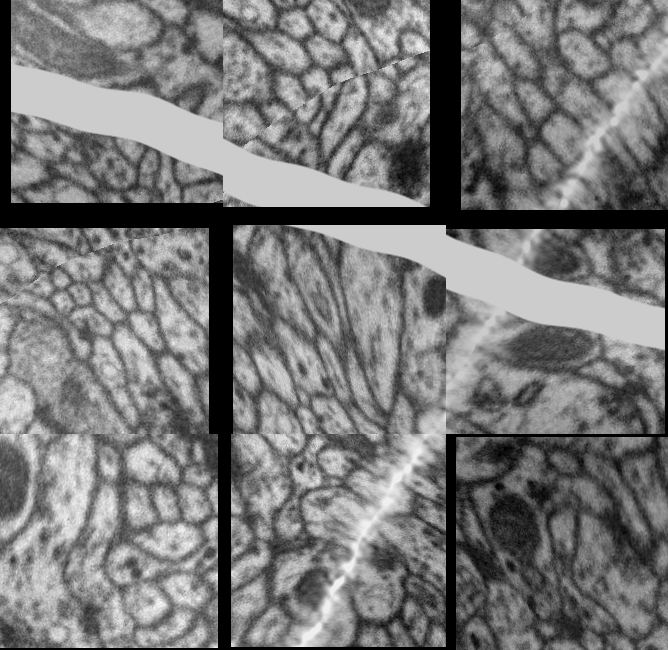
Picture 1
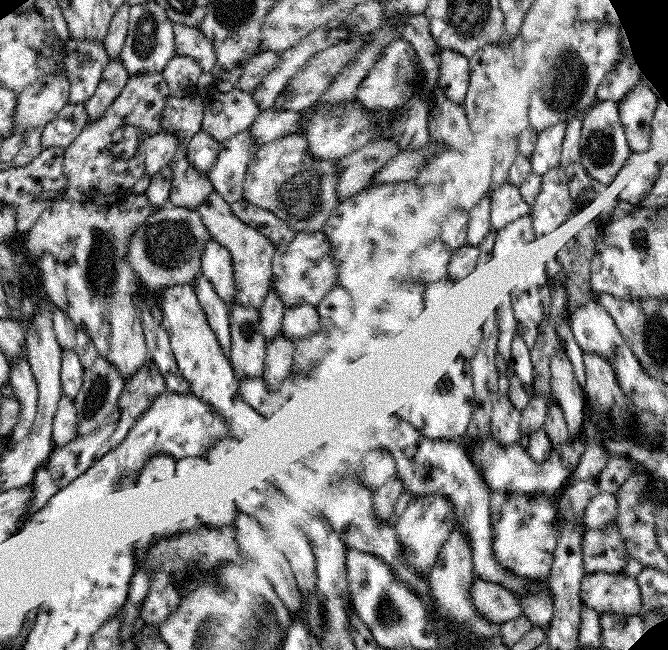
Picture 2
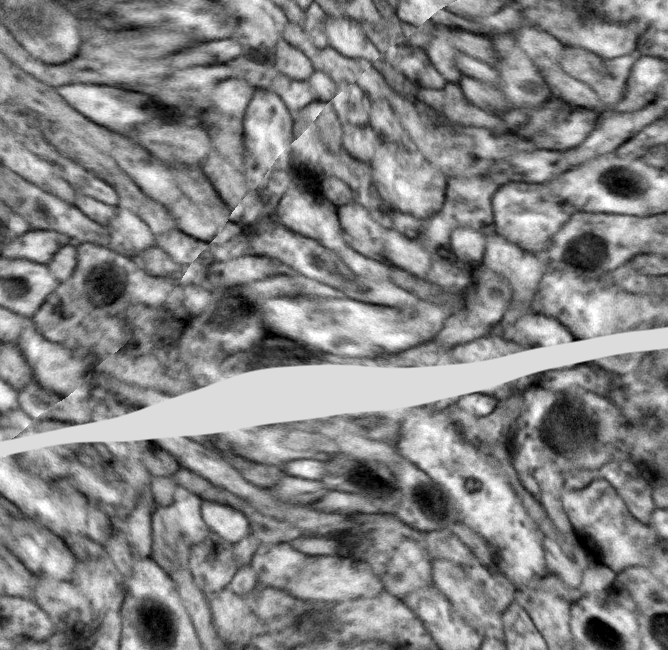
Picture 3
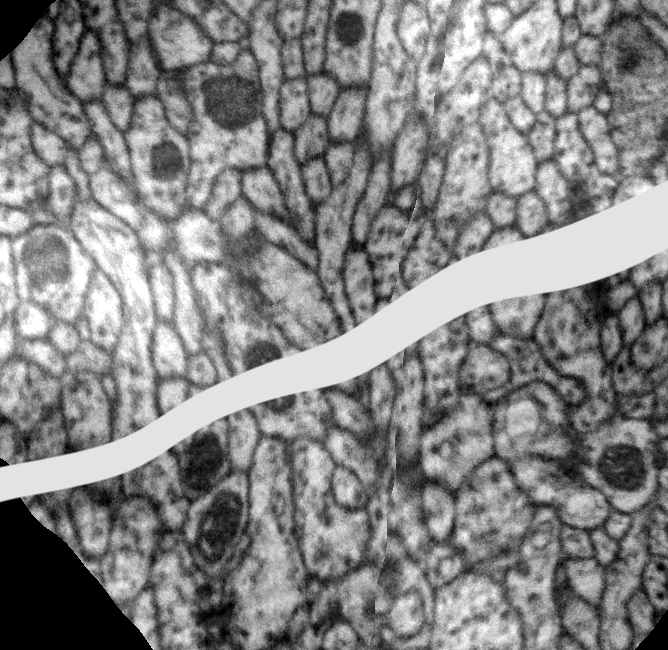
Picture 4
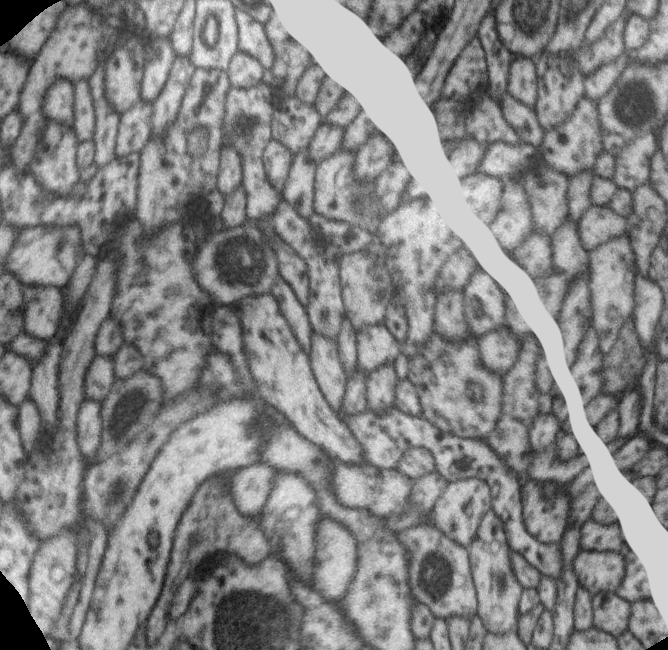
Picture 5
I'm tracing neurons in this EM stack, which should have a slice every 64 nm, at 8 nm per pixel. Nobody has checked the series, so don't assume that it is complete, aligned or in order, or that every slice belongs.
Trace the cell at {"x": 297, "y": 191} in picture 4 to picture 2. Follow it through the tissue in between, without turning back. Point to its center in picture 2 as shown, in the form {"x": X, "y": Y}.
{"x": 203, "y": 149}

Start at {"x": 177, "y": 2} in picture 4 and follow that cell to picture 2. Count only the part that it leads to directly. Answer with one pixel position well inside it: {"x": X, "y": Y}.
{"x": 189, "y": 42}

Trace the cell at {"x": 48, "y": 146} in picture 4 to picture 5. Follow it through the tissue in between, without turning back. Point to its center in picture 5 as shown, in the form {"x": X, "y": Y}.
{"x": 59, "y": 102}

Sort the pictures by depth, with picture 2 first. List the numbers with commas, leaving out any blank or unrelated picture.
2, 5, 3, 1, 4

